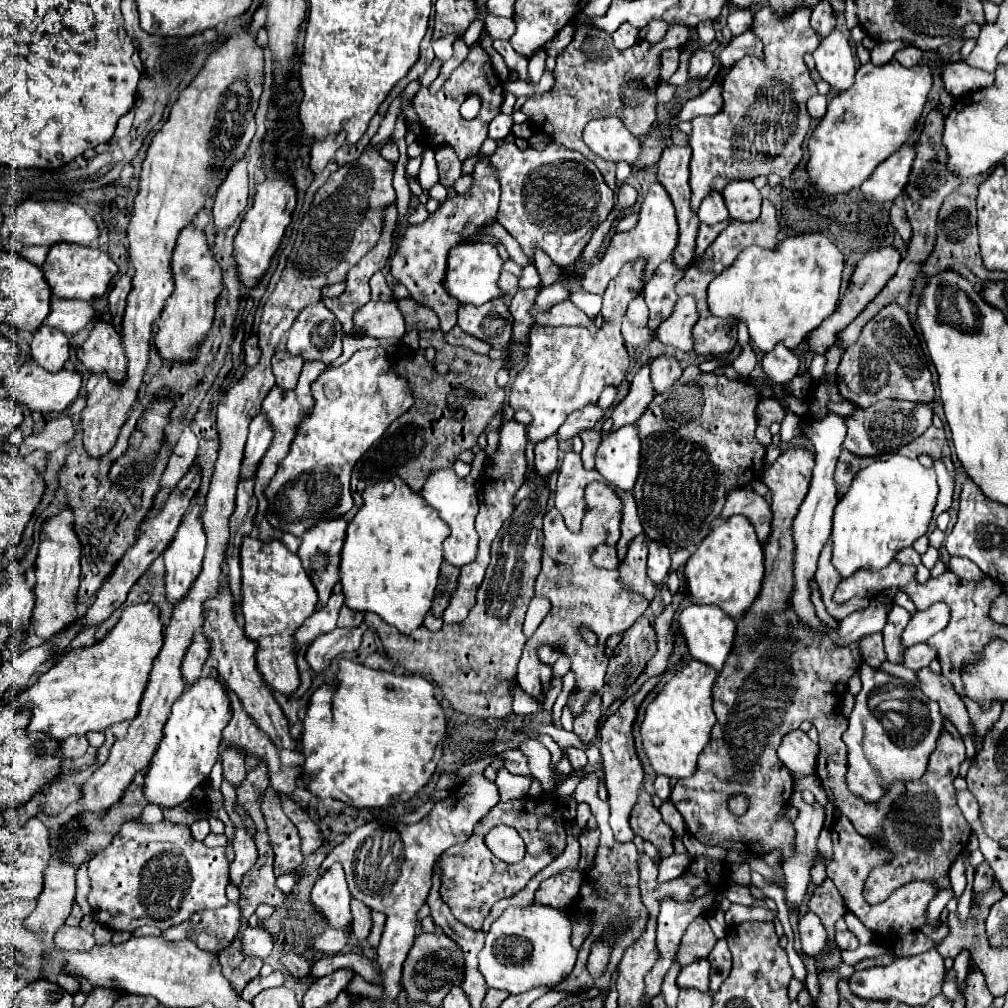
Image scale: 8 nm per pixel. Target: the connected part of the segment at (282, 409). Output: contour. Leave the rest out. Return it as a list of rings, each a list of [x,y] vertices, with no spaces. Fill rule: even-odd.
[[[318,359],[318,361],[304,361],[304,367],[302,367],[302,373],[300,373],[300,379],[298,379],[296,389],[294,389],[294,391],[276,391],[276,387],[272,387],[270,393],[266,395],[264,403],[262,403],[262,411],[260,411],[260,413],[266,417],[270,429],[274,431],[274,439],[272,439],[272,445],[268,447],[266,455],[264,455],[262,461],[260,461],[260,467],[258,467],[258,473],[256,473],[256,481],[254,481],[254,493],[256,493],[256,499],[258,499],[258,513],[256,513],[256,517],[254,517],[254,525],[258,527],[258,539],[260,539],[260,541],[282,539],[282,535],[284,535],[280,529],[274,529],[274,527],[266,521],[266,517],[264,517],[266,509],[268,509],[268,499],[266,499],[266,495],[264,495],[264,489],[268,487],[272,475],[276,473],[276,467],[278,467],[280,459],[288,453],[290,443],[292,443],[292,439],[294,439],[294,435],[296,435],[298,425],[300,425],[302,419],[312,411],[314,401],[310,401],[310,399],[312,399],[312,397],[310,397],[310,385],[328,369],[328,365],[330,365],[330,363],[324,363],[324,361],[320,361],[320,359]]]

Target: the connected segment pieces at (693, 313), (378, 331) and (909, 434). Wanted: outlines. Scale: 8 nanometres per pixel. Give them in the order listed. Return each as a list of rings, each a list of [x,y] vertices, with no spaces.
[[[686,295],[678,299],[674,313],[658,327],[656,335],[664,345],[670,345],[678,351],[692,353],[694,351],[694,339],[692,339],[692,327],[698,321],[698,309],[694,297]]]
[[[368,301],[364,307],[360,307],[354,313],[354,337],[394,337],[402,339],[406,333],[404,327],[404,317],[398,311],[396,303],[378,303],[378,301]]]
[[[884,399],[866,409],[856,409],[854,417],[846,419],[848,435],[844,439],[844,449],[854,455],[878,455],[882,451],[892,451],[902,445],[908,445],[916,437],[920,437],[932,425],[932,407],[926,403],[912,403],[912,401],[898,401],[898,399]]]

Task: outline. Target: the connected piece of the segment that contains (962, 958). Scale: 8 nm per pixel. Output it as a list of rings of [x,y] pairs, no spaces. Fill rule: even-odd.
[[[964,949],[956,959],[954,959],[954,971],[956,971],[956,985],[960,987],[960,983],[966,979],[966,967],[968,967],[968,959],[970,953]]]

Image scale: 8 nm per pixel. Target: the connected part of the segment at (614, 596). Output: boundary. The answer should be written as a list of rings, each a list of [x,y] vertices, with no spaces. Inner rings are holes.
[[[550,509],[544,515],[544,555],[542,555],[542,571],[536,579],[536,595],[548,597],[552,609],[542,621],[542,625],[536,629],[536,633],[526,641],[518,663],[516,681],[526,693],[534,695],[536,699],[542,699],[544,689],[538,689],[538,657],[534,649],[542,643],[560,647],[560,651],[570,657],[572,661],[570,669],[576,677],[576,685],[574,685],[576,693],[568,705],[574,717],[578,717],[584,711],[584,705],[588,703],[592,693],[598,693],[604,685],[604,675],[608,667],[608,657],[604,655],[606,639],[614,633],[630,629],[632,623],[648,607],[648,599],[642,593],[636,593],[634,589],[626,587],[620,581],[618,569],[614,571],[600,569],[594,567],[590,561],[592,549],[596,545],[616,543],[618,539],[620,539],[618,519],[588,519],[588,537],[586,537],[584,533],[576,533],[576,535],[570,533],[558,511]],[[578,625],[588,625],[598,635],[596,647],[586,645],[582,637],[578,637]]]

